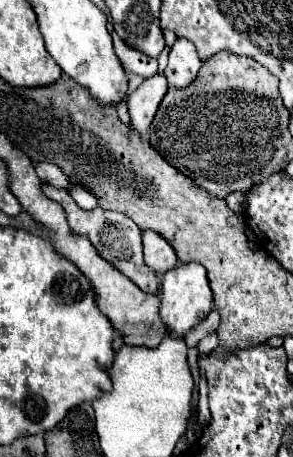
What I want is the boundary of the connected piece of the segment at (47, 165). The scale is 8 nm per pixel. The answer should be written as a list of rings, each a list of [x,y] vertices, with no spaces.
[[[39,162],[35,167],[36,173],[43,183],[57,188],[68,189],[71,186],[69,178],[62,170],[51,162]]]

